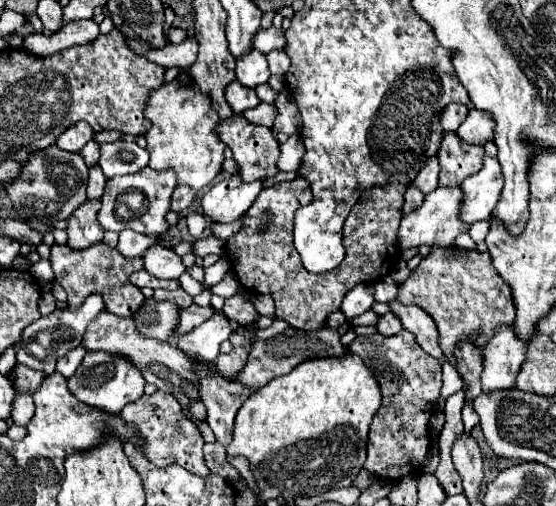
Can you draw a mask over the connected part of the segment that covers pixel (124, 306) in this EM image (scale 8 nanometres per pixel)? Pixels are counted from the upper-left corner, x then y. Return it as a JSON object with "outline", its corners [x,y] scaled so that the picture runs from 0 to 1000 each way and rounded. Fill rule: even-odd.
{"outline":[[[97,482],[94,502],[90,502],[90,518],[94,518],[94,534],[101,542],[101,557],[112,561],[112,569],[122,581],[119,605],[126,605],[126,613],[147,605],[155,585],[180,581],[187,593],[191,617],[201,617],[219,628],[237,628],[241,617],[248,617],[248,609],[259,597],[255,577],[241,561],[234,561],[234,553],[230,553],[230,545],[237,538],[255,530],[255,510],[230,514],[219,502],[212,502],[209,490],[198,490],[191,482],[169,482],[169,486],[144,494],[144,498],[126,494],[122,486]]]}

